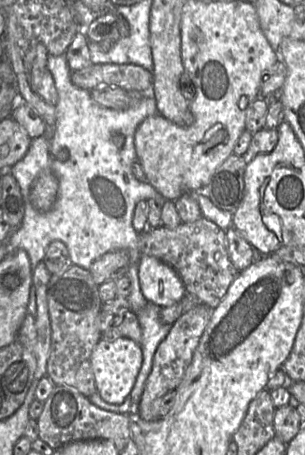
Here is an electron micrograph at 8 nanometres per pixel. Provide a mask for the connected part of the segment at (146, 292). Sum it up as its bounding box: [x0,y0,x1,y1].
[138,255,186,307]

